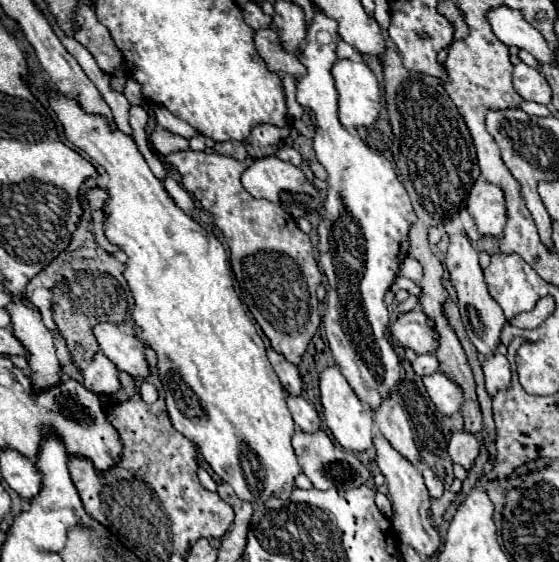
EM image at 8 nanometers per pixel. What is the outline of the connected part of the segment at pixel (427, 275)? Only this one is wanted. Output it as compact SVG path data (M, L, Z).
M388 45L382 55L382 67L384 67L384 97L386 97L388 117L390 117L390 125L394 133L392 153L394 153L396 167L402 175L404 189L408 191L414 213L418 217L416 223L410 227L410 235L408 235L408 241L410 241L408 255L422 265L422 279L418 283L422 293L418 295L418 301L420 301L422 311L434 323L434 329L438 333L438 347L434 351L434 357L440 363L438 371L444 377L448 377L452 383L456 383L464 393L464 403L462 403L464 427L470 433L480 433L482 413L476 401L476 385L472 379L472 369L444 313L444 305L448 301L448 293L442 287L444 269L432 253L428 242L428 227L442 225L442 221L450 219L456 209L460 211L466 207L468 191L472 189L474 181L480 175L476 149L474 149L472 135L462 115L458 113L456 105L448 97L440 79L424 75L424 73L408 71L400 63L398 51L392 45Z

